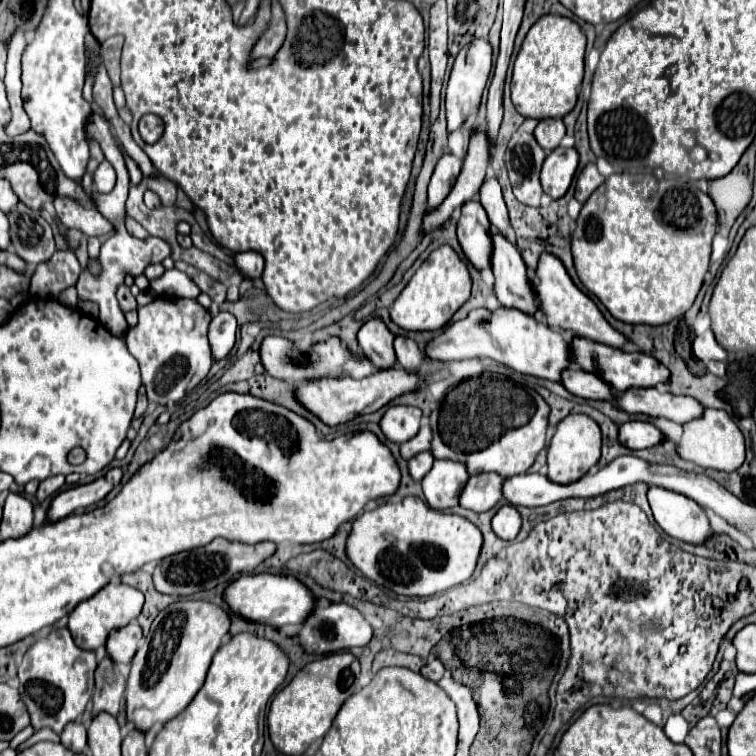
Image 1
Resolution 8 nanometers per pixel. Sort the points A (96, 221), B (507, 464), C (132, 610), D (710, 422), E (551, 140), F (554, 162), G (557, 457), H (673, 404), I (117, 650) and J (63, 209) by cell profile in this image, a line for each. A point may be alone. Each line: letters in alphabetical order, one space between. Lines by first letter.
A J
B
C
D
E
F
G
H
I

